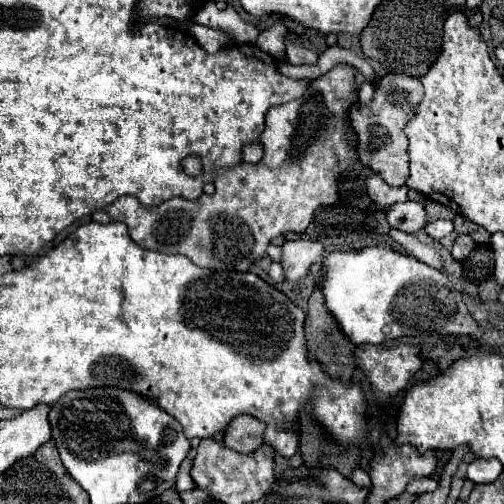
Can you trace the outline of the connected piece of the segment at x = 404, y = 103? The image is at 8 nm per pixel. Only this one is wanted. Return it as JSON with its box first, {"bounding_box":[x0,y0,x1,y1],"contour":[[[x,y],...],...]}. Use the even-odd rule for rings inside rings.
{"bounding_box":[351,76,423,188],"contour":[[[385,76],[375,86],[375,98],[371,104],[363,106],[357,104],[351,110],[351,128],[357,134],[359,140],[359,158],[365,166],[369,166],[373,172],[377,172],[389,186],[401,188],[407,184],[409,178],[409,160],[407,160],[407,134],[405,126],[409,118],[413,118],[417,106],[423,98],[423,86],[417,78],[409,76]]]}

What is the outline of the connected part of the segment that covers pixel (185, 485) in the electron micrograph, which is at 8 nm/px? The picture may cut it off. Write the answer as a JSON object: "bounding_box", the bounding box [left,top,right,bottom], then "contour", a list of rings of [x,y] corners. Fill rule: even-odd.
{"bounding_box":[175,460,195,492],"contour":[[[185,460],[179,468],[175,481],[175,488],[178,492],[185,492],[195,487],[193,479],[189,476],[189,468],[191,468],[191,460]]]}

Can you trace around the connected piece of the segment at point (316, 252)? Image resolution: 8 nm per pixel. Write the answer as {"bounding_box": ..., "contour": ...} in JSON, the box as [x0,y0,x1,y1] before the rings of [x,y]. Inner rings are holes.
{"bounding_box":[283,240,325,282],"contour":[[[297,240],[283,244],[283,270],[285,278],[291,282],[299,282],[301,278],[311,274],[311,266],[325,258],[325,248],[321,242]]]}

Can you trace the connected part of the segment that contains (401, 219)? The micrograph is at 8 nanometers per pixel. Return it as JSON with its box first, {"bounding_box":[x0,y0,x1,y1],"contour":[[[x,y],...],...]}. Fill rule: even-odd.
{"bounding_box":[387,202,427,232],"contour":[[[401,202],[401,204],[393,204],[387,210],[387,224],[391,228],[403,230],[403,232],[417,232],[427,224],[427,216],[425,210],[419,202]]]}

